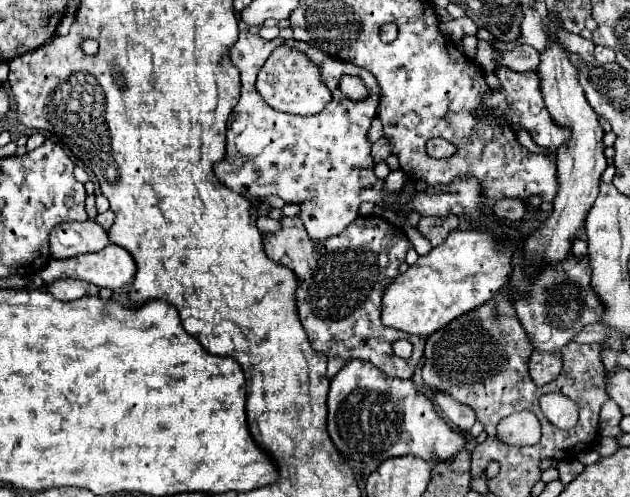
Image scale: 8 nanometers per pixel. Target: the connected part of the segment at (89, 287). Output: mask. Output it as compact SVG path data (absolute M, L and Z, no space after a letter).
M60 279L48 285L48 293L52 293L60 301L74 301L88 294L97 294L99 291L97 286L76 279Z

